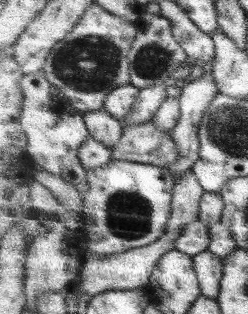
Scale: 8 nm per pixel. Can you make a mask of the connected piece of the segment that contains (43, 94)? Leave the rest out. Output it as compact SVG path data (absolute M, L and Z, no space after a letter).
M45 70L24 76L21 86L25 93L25 108L22 113L21 123L29 137L28 157L32 157L34 161L50 171L50 173L65 177L82 193L90 191L89 170L80 157L81 147L91 138L85 115L82 114L82 111L77 111L71 104L71 100L63 95L62 90L47 79Z

